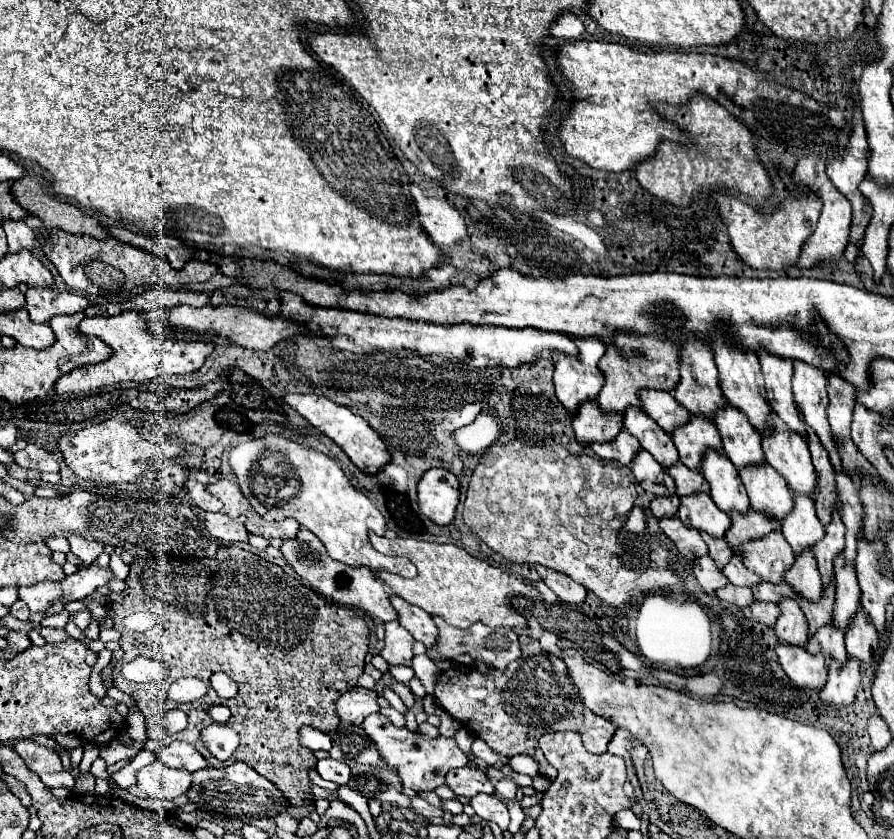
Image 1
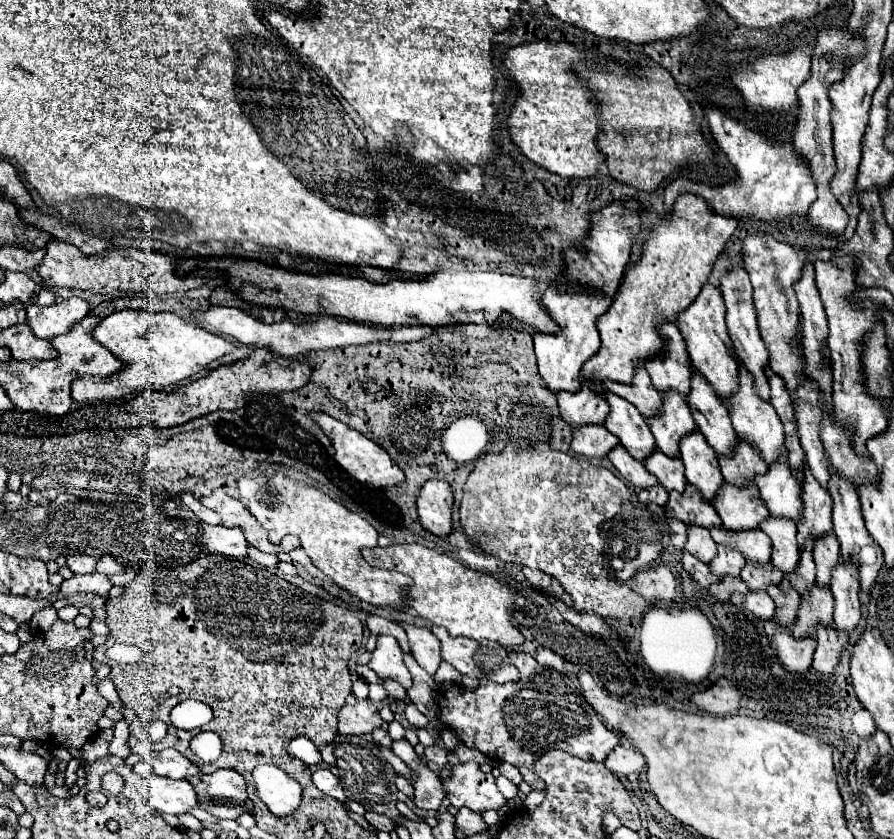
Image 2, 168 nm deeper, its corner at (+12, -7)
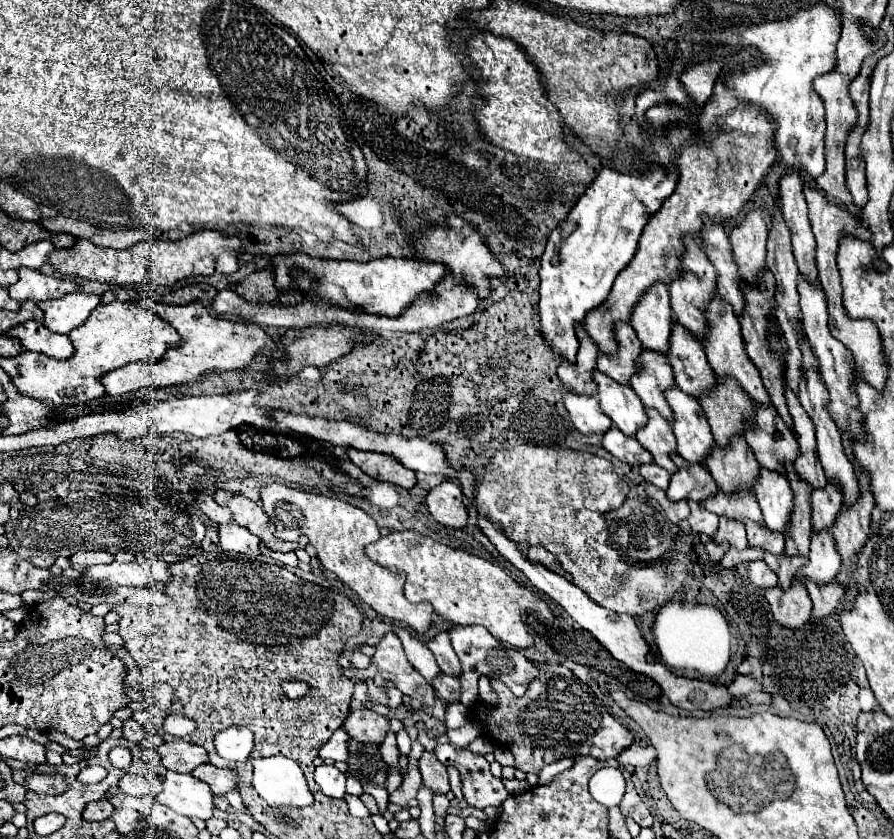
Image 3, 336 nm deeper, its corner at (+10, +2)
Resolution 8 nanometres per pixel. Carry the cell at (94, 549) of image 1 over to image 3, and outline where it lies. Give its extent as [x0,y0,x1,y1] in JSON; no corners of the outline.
[71,551,113,567]

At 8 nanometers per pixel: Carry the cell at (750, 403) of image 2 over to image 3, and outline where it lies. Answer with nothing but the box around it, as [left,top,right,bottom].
[705,297,771,405]

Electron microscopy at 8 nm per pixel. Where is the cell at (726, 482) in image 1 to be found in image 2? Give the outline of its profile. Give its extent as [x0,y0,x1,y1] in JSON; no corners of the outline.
[679,430,723,500]

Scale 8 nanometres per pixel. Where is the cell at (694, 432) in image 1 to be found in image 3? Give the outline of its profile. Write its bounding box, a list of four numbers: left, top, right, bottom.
[631,351,675,423]

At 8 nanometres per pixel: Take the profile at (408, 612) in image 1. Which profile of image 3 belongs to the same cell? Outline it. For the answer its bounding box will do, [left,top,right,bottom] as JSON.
[427,631,461,677]

